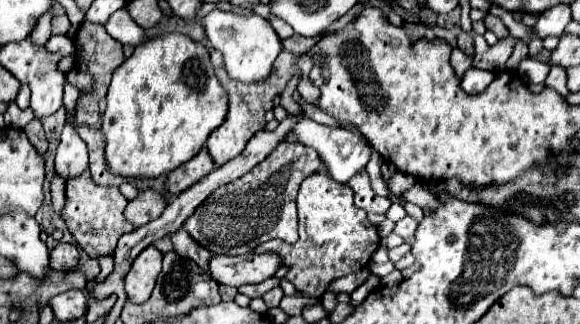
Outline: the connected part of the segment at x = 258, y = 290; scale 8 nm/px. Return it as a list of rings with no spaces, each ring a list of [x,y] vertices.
[[[268,278],[266,282],[260,282],[260,284],[248,284],[248,286],[240,286],[238,288],[238,292],[242,292],[242,294],[246,294],[246,296],[250,296],[250,298],[260,298],[260,296],[264,296],[268,290],[272,290],[272,288],[276,288],[276,286],[280,286],[280,278]]]

